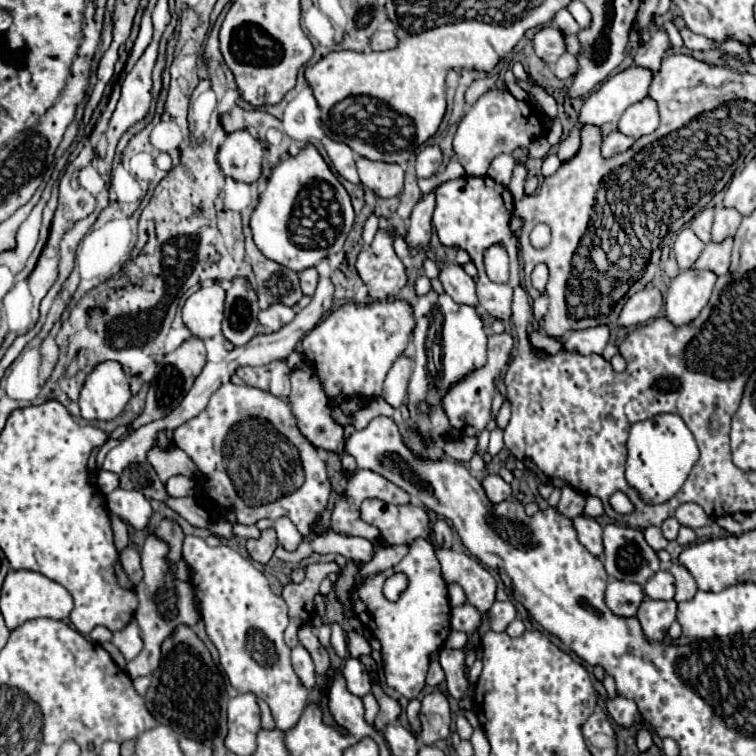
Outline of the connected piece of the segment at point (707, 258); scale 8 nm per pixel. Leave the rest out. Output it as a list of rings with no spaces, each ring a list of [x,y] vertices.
[[[727,237],[721,243],[707,243],[701,257],[695,261],[695,269],[709,269],[715,275],[725,275],[729,271],[731,263],[731,247],[733,247],[733,237]]]

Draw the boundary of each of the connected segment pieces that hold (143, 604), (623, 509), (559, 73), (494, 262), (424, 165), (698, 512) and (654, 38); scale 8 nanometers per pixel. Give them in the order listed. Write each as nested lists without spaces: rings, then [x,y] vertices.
[[[155,537],[157,541],[157,567],[163,567],[161,573],[157,571],[157,581],[151,579],[151,583],[141,581],[135,591],[137,591],[137,597],[139,597],[139,607],[137,607],[137,613],[135,613],[135,619],[137,619],[137,625],[143,633],[143,649],[141,653],[131,661],[127,663],[127,675],[131,679],[135,677],[141,677],[141,675],[151,675],[157,665],[159,665],[159,659],[161,659],[161,643],[165,637],[169,637],[169,633],[173,633],[173,629],[181,623],[185,625],[195,625],[199,621],[199,609],[197,609],[197,599],[193,597],[193,587],[189,585],[189,581],[179,581],[175,577],[175,573],[171,571],[171,563],[167,561],[167,553],[169,553],[169,545],[165,541],[161,541],[159,537]]]
[[[615,493],[615,495],[611,497],[611,505],[613,505],[613,509],[615,509],[617,513],[629,513],[629,511],[633,509],[631,501],[629,501],[623,493]]]
[[[563,53],[553,67],[553,73],[557,79],[569,79],[575,75],[575,71],[577,71],[577,59],[571,53]]]
[[[495,243],[489,249],[485,249],[483,261],[485,261],[485,271],[491,281],[495,283],[509,281],[509,255],[501,243]]]
[[[427,145],[417,155],[417,177],[431,177],[441,165],[441,149],[437,145]]]
[[[685,503],[685,505],[679,505],[677,511],[675,511],[675,517],[681,525],[685,527],[691,527],[691,529],[697,529],[697,527],[705,527],[705,525],[711,525],[713,519],[699,507],[699,505],[693,505],[693,503]]]
[[[655,31],[651,35],[651,41],[643,43],[633,59],[635,65],[641,65],[641,67],[647,67],[651,69],[653,73],[659,71],[659,65],[661,65],[661,57],[665,55],[665,51],[669,49],[669,37],[665,31]]]

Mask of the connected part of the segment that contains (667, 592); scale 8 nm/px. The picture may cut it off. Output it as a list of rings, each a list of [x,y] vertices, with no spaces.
[[[657,571],[645,585],[643,591],[649,599],[673,599],[675,585],[673,575],[669,571]]]

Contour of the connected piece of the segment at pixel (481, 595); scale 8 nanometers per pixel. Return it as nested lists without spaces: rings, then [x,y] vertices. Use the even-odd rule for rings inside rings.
[[[437,547],[435,551],[443,569],[443,579],[447,583],[459,583],[465,591],[467,603],[471,603],[485,615],[495,601],[497,589],[497,583],[491,573],[467,553],[459,553],[445,547]]]

